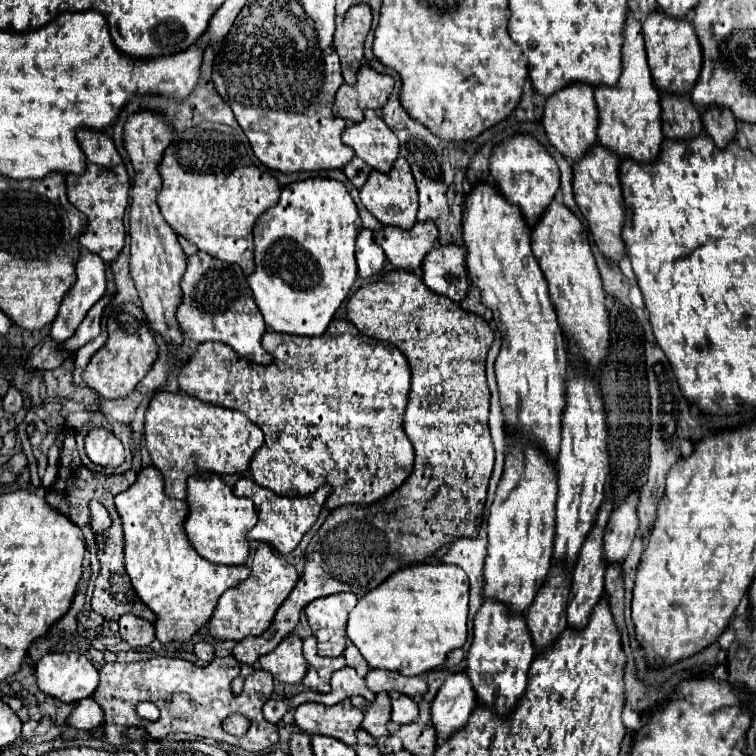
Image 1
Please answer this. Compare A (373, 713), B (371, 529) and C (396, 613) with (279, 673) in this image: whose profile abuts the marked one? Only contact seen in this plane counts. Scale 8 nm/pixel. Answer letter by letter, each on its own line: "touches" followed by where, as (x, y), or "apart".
A: apart
B: touches (273, 649)
C: apart

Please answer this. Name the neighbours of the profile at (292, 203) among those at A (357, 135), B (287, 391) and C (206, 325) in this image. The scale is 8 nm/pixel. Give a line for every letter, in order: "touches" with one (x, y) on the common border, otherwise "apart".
A: apart
B: touches (326, 328)
C: touches (255, 303)

